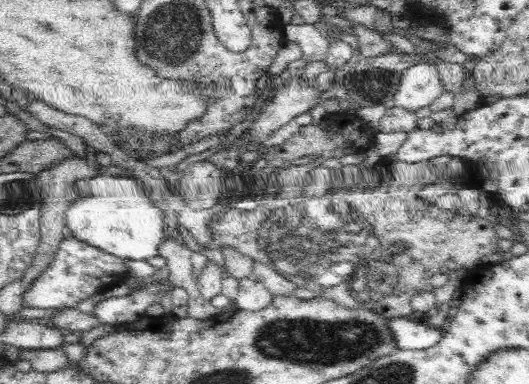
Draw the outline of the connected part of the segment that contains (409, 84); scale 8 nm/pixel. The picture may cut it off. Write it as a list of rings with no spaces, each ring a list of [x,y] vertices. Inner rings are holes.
[[[420,62],[402,71],[393,100],[398,108],[415,112],[430,106],[443,92],[436,63]]]

